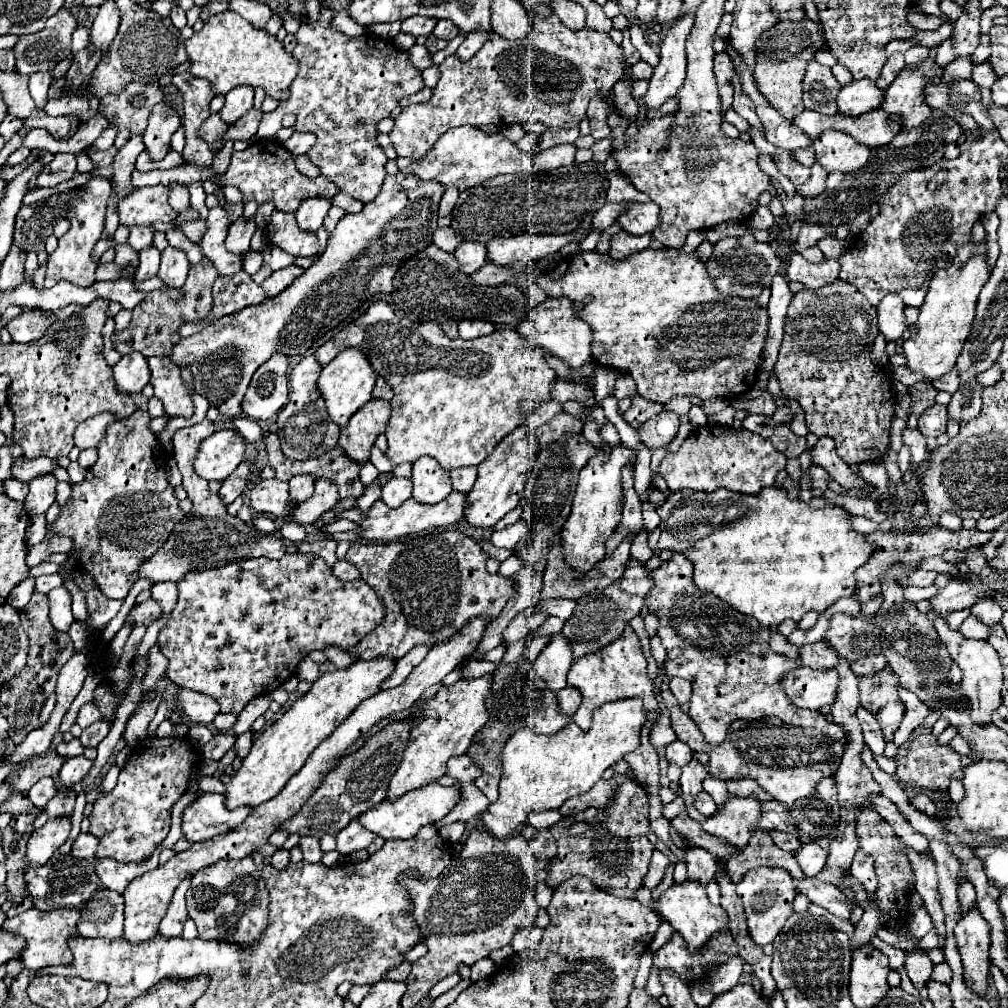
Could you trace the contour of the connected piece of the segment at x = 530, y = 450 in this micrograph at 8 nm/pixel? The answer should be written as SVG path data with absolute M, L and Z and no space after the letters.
M519 425L497 445L497 449L483 463L479 463L477 481L475 481L473 489L467 493L467 501L465 501L465 519L469 525L489 529L505 513L509 513L511 509L517 507L517 503L523 495L525 479L529 475L529 469L531 469L531 463L535 457L535 439L531 439L531 435L527 435L527 431L529 431L529 427Z

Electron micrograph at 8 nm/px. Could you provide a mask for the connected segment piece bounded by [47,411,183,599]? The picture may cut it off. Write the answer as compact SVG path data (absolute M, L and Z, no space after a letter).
M137 411L135 415L131 415L131 419L119 419L107 425L107 431L97 447L97 463L87 471L83 483L73 485L69 503L61 509L59 517L51 525L47 525L47 537L65 535L73 539L73 549L69 553L81 553L77 559L77 567L89 573L101 593L109 599L127 597L129 589L139 579L139 567L165 545L165 541L173 533L173 527L183 519L183 511L179 509L179 501L167 481L167 473L157 461L157 455L153 453L153 445L161 443L151 433L147 425L149 419L151 417L147 411Z

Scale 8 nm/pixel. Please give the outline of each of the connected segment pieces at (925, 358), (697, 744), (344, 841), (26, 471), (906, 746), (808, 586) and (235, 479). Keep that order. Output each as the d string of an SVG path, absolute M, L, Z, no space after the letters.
M985 243L963 245L957 251L951 267L947 271L937 271L937 275L931 279L925 303L919 309L917 333L903 343L903 351L909 361L907 367L911 371L919 371L927 377L927 381L933 381L955 367L955 359L959 357L973 325L979 291L989 281L989 275L991 269L987 263Z
M667 679L661 685L661 695L665 707L671 713L671 725L677 733L677 739L687 743L693 751L707 751L709 753L709 773L727 779L739 777L753 777L767 791L771 797L781 801L783 805L793 805L797 799L805 799L815 793L817 783L823 777L833 777L839 769L845 745L839 739L829 737L827 733L813 729L813 727L795 727L791 723L783 723L779 717L757 719L757 721L743 721L743 727L733 727L727 739L721 745L707 745L703 741L699 729L689 719L687 713L679 709L677 699L667 689Z
M357 819L351 821L343 831L337 833L337 851L343 853L343 855L349 855L353 851L359 851L359 849L367 849L373 839L377 835L373 835L371 831L367 831Z
M19 457L19 459L13 461L11 477L17 479L17 481L31 481L31 479L37 477L37 475L51 473L55 467L57 467L55 461L49 459L49 457L35 457L35 459Z
M921 725L917 727L907 743L903 743L895 755L897 761L897 771L895 779L909 785L911 789L929 789L929 791L939 791L947 795L947 787L951 779L963 779L963 765L961 765L961 755L955 753L949 745L939 745L937 737L931 733L931 727Z
M765 487L757 495L741 495L719 489L717 493L675 491L657 507L661 517L661 537L657 547L671 549L691 559L695 567L695 585L715 593L743 615L759 619L765 627L775 627L783 619L799 621L807 611L823 613L841 597L853 597L857 591L855 571L875 553L875 545L865 541L849 525L849 513L825 497L813 497L809 503L791 499L783 487Z
M243 461L225 481L223 481L223 485L221 485L221 491L219 491L219 495L221 495L221 499L229 505L231 501L235 501L243 491L245 491L245 485L247 485L247 479L249 479L249 461Z

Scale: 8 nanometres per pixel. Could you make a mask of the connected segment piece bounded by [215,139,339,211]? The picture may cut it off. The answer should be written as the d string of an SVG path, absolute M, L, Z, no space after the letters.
M259 139L257 143L249 145L245 151L235 151L231 157L231 165L229 165L227 173L217 177L215 183L237 187L243 193L245 203L249 199L257 199L257 203L263 203L263 201L273 197L275 209L279 209L279 211L295 211L299 207L299 203L307 197L315 197L315 195L335 197L339 193L335 183L331 183L323 177L309 179L309 177L301 175L295 169L295 157L283 147L283 143L279 145L275 139L273 141L271 139L263 139L263 141Z

